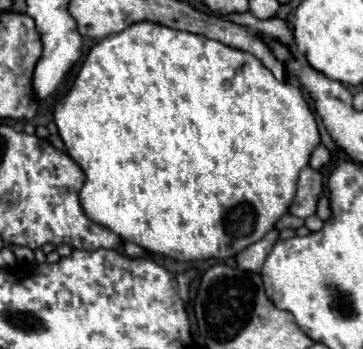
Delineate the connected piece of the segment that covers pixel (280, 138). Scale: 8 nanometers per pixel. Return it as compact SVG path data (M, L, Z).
M137 22L119 34L105 36L87 54L81 72L69 94L55 106L55 124L63 138L65 151L83 168L87 180L81 188L81 206L95 224L113 230L127 242L141 246L147 252L167 256L179 262L199 262L207 258L233 258L243 248L259 242L277 220L289 212L295 196L299 172L309 164L311 152L319 144L319 130L313 112L309 110L301 90L289 82L279 82L275 76L249 52L229 48L205 36L179 32L153 22Z

